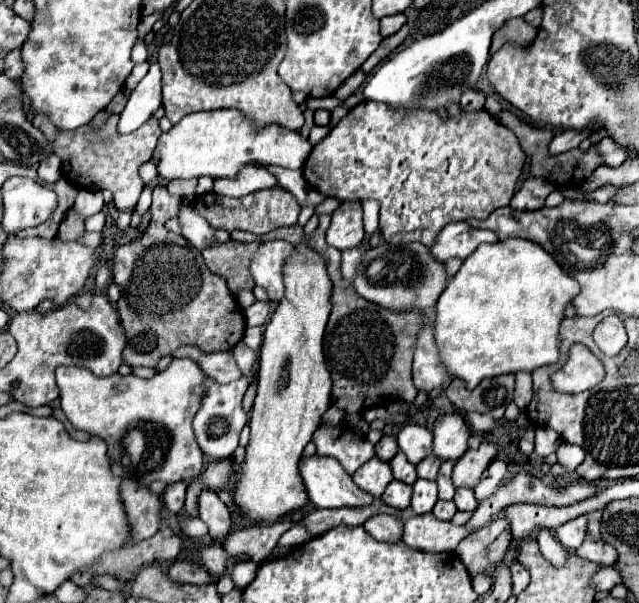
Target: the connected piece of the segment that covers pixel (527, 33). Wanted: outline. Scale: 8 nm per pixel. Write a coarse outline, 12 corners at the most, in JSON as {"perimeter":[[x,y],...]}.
{"perimeter":[[523,17],[509,19],[495,35],[491,51],[503,43],[529,45],[537,29],[527,25]]}

